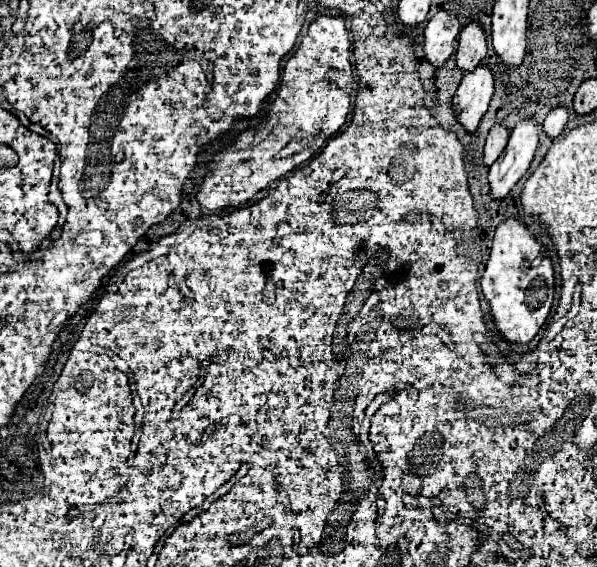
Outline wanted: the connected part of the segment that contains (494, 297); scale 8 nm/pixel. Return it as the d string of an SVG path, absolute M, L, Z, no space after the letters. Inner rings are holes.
M506 218L496 228L490 258L480 280L482 292L490 302L494 322L500 334L510 342L530 342L552 308L554 300L554 268L550 256L542 252L540 240L518 218ZM538 258L538 266L532 262Z

